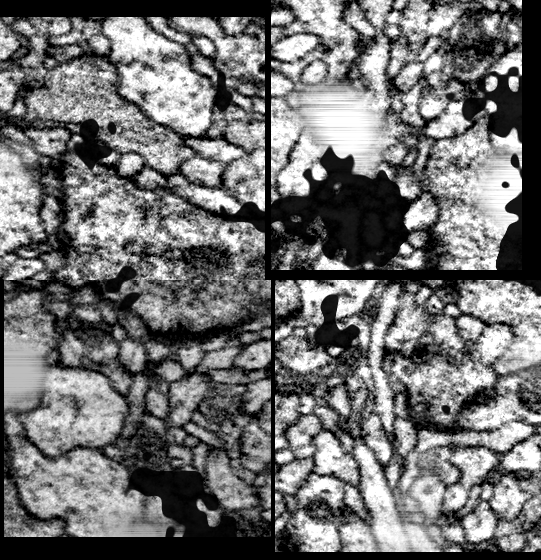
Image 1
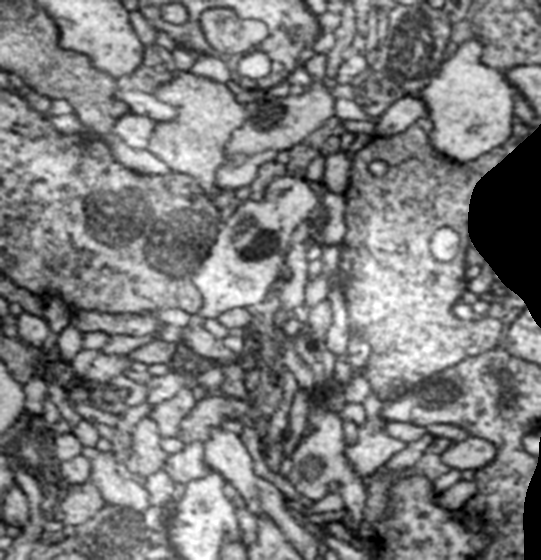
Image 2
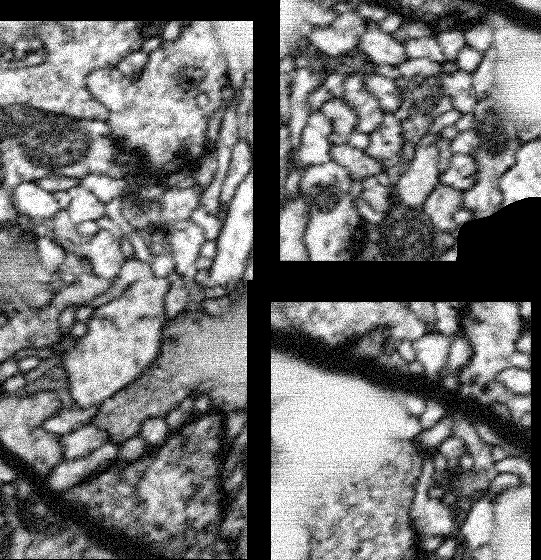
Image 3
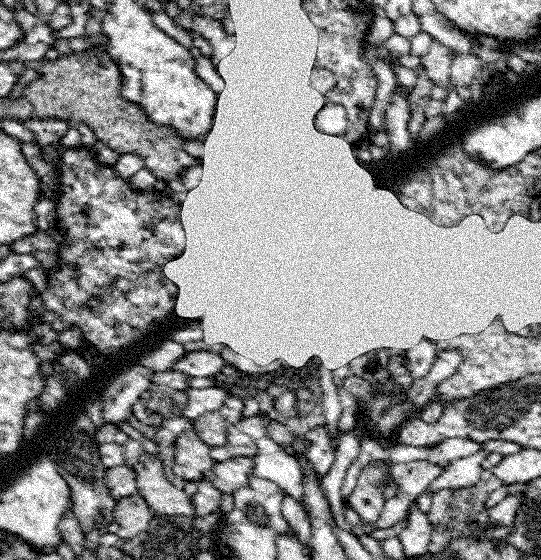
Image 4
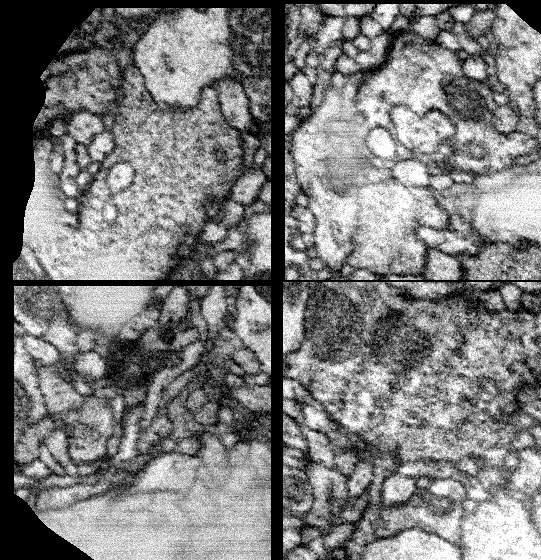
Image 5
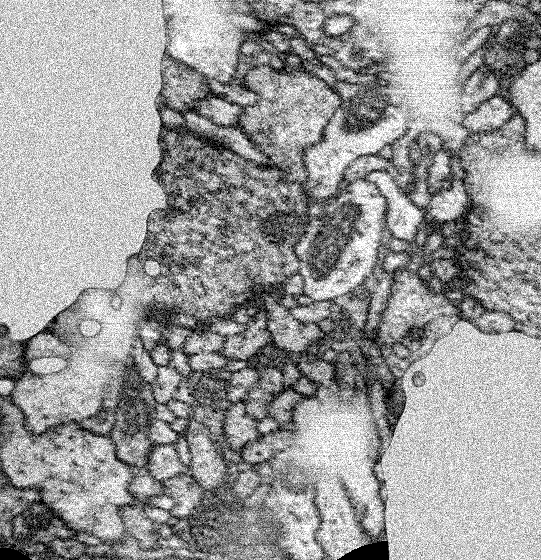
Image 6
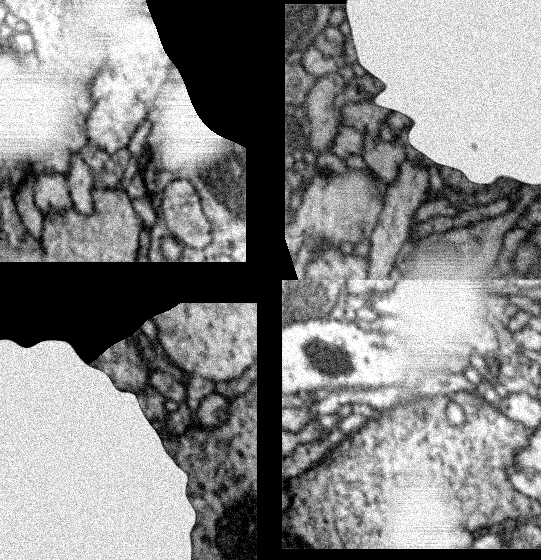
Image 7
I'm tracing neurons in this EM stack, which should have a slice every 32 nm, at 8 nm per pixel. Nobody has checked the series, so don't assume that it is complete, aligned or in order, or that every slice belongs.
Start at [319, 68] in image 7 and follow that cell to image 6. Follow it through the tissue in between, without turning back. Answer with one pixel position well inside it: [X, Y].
[165, 464]

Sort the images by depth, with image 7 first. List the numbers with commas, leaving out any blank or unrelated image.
7, 2, 5, 4, 1, 3, 6

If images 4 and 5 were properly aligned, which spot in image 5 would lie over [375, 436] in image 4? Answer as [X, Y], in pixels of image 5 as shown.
[120, 390]

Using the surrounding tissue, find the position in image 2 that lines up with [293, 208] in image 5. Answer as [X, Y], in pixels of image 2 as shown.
[285, 170]

